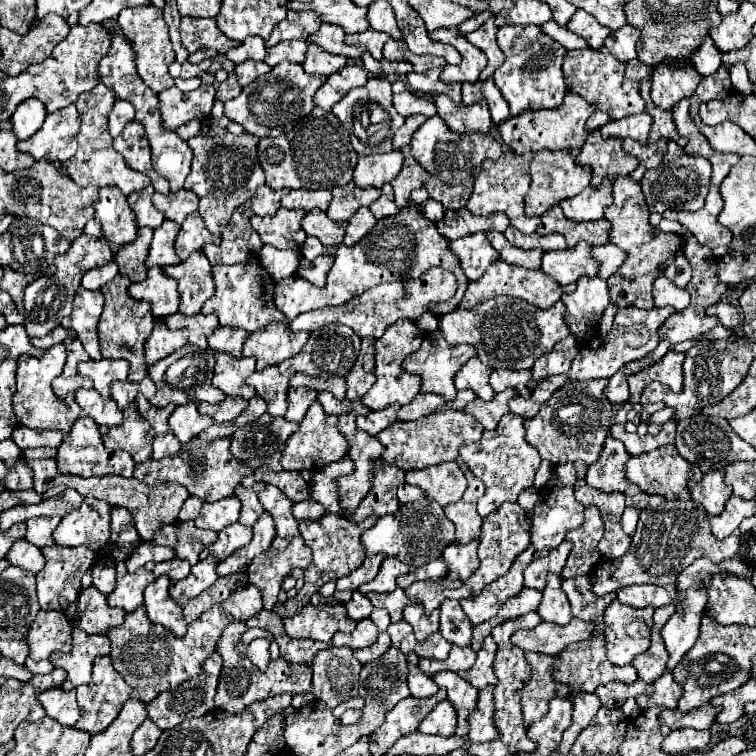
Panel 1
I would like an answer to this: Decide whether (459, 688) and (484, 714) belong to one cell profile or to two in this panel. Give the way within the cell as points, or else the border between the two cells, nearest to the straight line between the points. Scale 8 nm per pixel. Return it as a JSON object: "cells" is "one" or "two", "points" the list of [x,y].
{"cells":"two","points":[[467,737],[469,732],[468,718],[470,717],[470,714],[474,712],[474,710],[476,710],[479,698],[479,691]]}

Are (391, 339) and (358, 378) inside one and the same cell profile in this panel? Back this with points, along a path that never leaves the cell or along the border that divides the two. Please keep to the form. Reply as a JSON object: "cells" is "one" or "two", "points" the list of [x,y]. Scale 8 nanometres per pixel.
{"cells":"two","points":[[361,400],[368,393],[368,390],[371,390],[372,386],[374,386],[374,384],[376,383],[375,343],[377,339]]}

